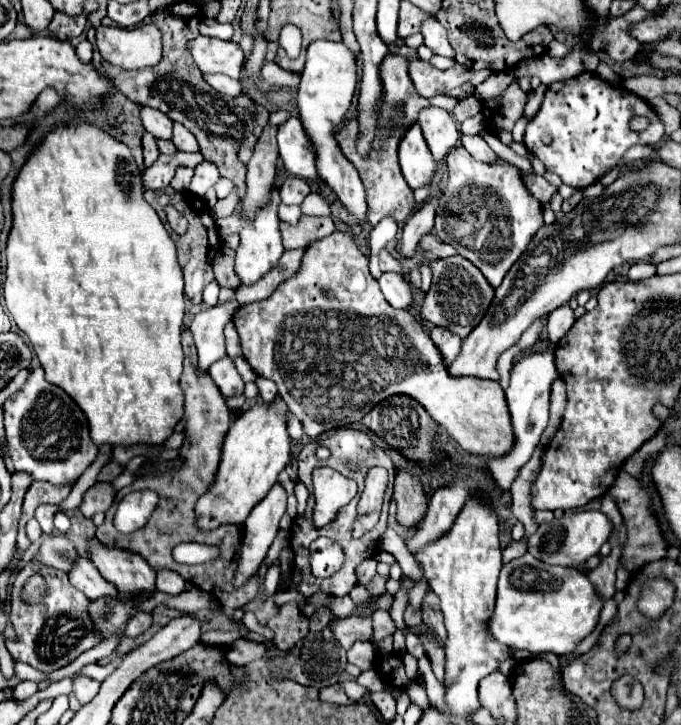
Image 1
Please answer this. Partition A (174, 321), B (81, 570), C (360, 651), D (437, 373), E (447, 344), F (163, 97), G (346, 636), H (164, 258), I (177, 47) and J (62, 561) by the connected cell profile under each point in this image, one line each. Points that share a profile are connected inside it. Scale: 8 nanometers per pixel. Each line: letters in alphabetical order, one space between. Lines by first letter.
A H
B
C
D
E
F I
G
J

